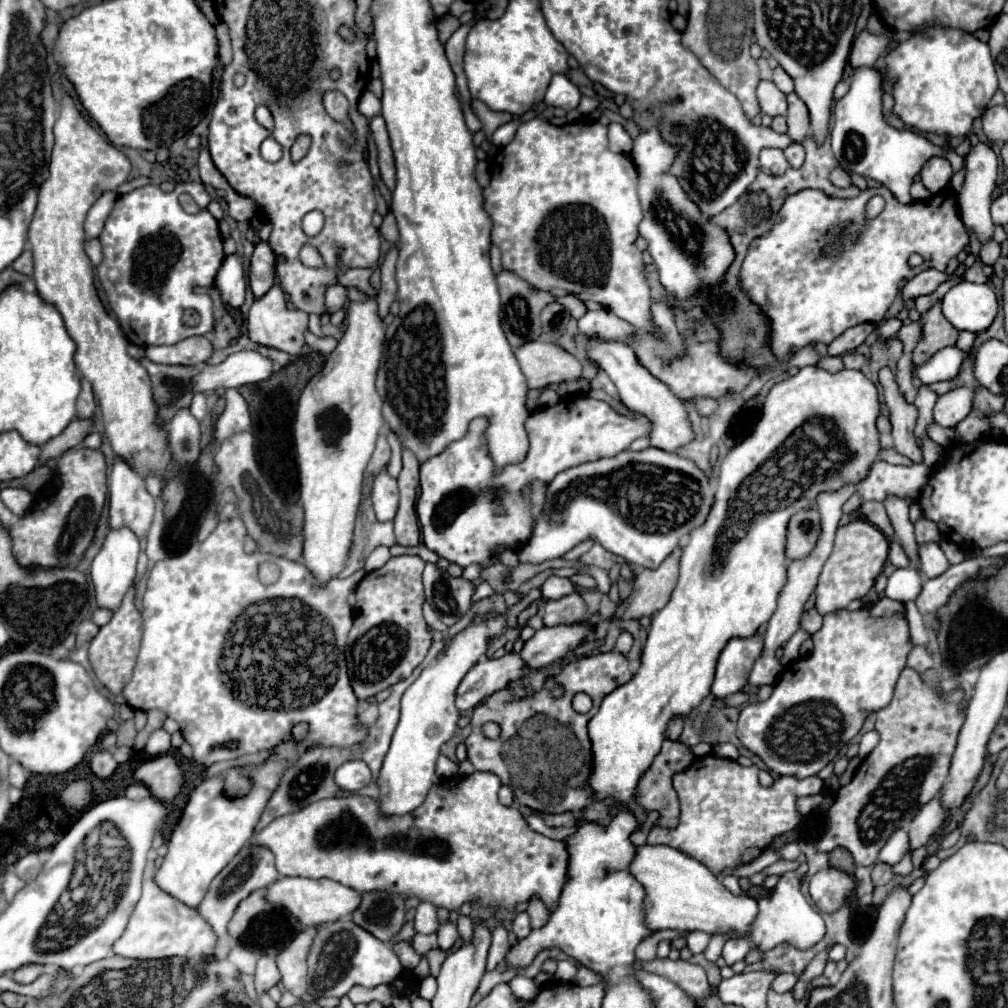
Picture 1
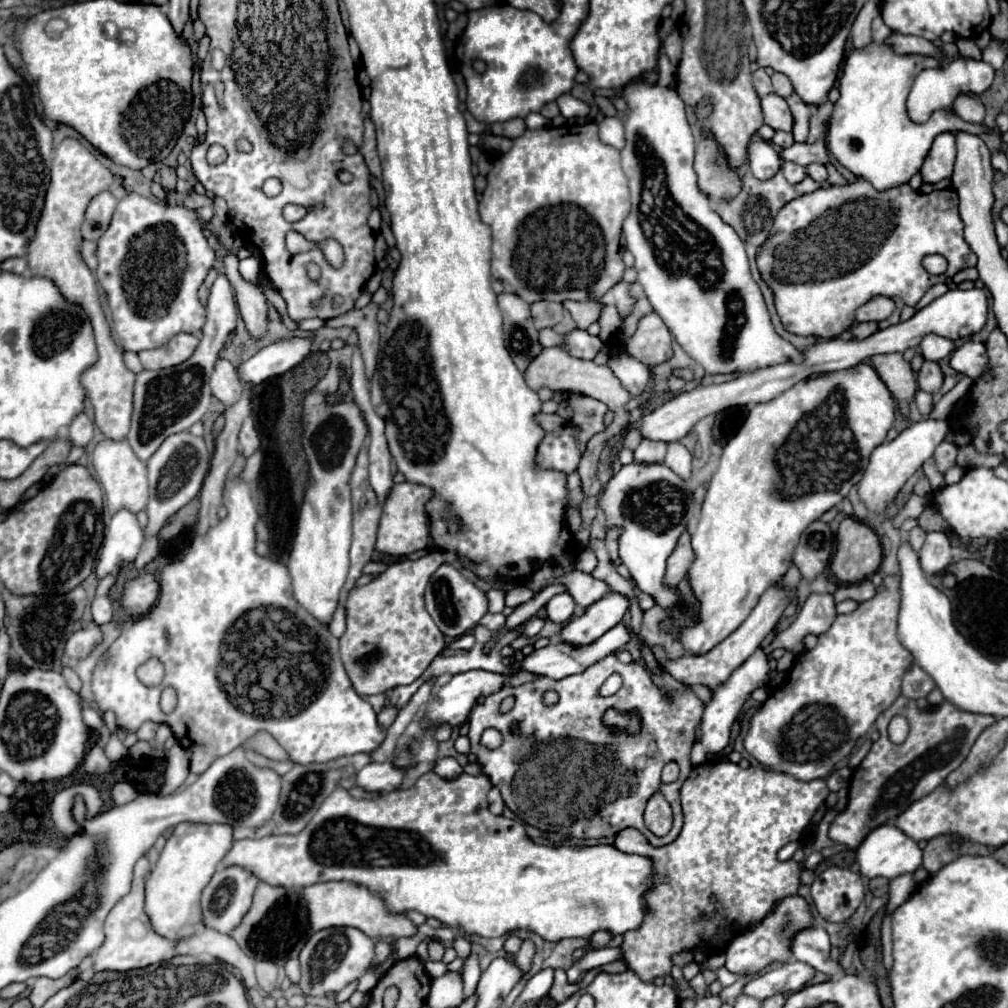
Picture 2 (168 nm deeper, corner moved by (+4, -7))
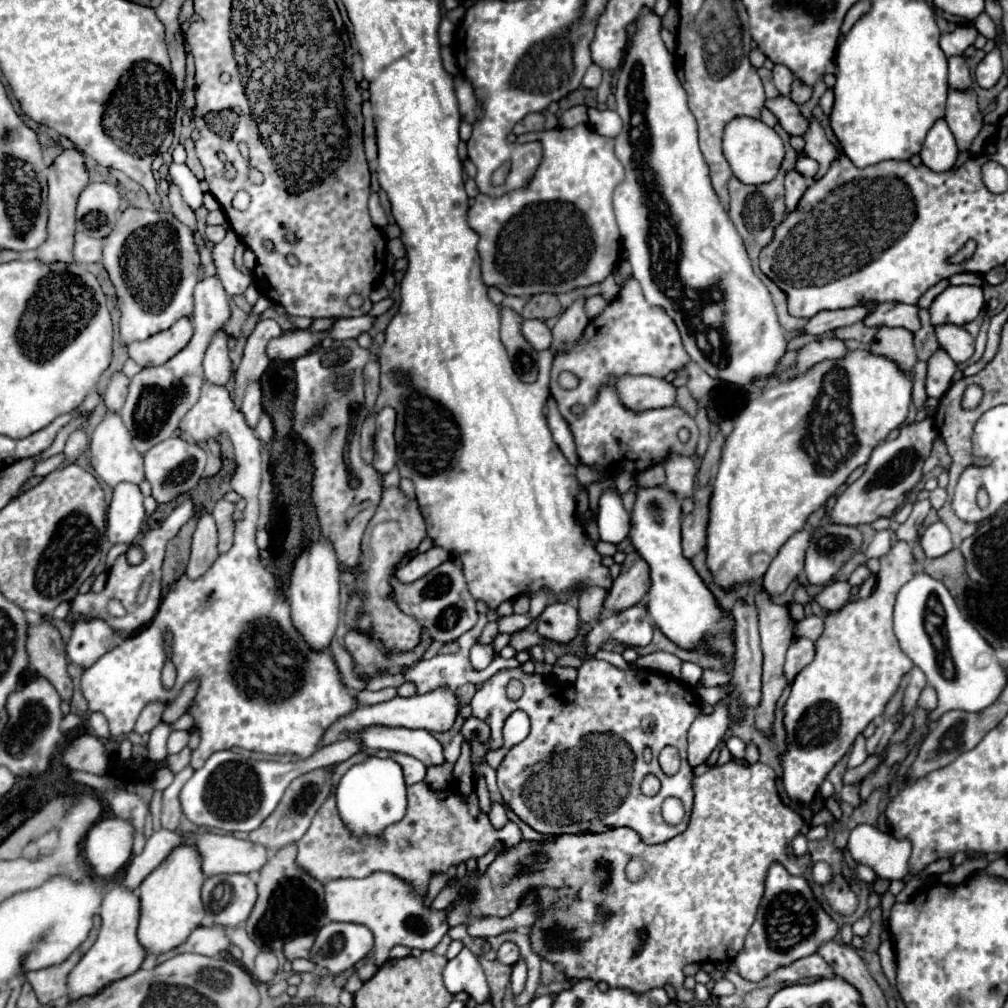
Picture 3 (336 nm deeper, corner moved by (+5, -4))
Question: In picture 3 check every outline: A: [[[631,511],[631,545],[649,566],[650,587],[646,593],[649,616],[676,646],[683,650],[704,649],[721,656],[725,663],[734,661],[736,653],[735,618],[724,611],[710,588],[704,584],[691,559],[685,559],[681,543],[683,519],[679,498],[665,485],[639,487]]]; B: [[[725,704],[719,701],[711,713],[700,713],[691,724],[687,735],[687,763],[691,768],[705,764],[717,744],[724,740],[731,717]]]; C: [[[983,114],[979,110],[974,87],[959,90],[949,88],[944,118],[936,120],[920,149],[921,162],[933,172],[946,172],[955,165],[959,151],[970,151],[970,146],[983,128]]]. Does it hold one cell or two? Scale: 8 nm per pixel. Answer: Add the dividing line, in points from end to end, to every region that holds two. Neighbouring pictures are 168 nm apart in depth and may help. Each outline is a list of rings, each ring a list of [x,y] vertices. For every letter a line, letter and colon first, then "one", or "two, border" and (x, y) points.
A: one
B: one
C: two, border (943, 118), (952, 134), (959, 150)

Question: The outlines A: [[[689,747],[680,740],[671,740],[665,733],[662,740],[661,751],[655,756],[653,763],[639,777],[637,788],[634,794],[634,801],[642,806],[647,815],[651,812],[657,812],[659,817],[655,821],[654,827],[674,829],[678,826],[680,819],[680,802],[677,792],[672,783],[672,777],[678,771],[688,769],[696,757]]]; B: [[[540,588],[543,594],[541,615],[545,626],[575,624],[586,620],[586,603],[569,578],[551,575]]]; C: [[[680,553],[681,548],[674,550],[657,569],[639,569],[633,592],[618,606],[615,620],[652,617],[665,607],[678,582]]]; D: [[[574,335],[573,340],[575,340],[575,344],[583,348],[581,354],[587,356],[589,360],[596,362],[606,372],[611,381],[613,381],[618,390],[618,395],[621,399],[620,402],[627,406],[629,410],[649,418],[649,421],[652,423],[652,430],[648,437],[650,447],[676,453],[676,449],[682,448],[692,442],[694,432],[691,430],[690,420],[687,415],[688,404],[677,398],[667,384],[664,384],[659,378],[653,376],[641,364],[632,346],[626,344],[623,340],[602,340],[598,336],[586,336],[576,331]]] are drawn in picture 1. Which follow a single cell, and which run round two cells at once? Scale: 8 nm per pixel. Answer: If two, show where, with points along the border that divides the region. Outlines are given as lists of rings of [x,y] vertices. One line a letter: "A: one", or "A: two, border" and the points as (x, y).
A: one
B: two, border (577, 590), (558, 599), (543, 601)
C: one
D: one

